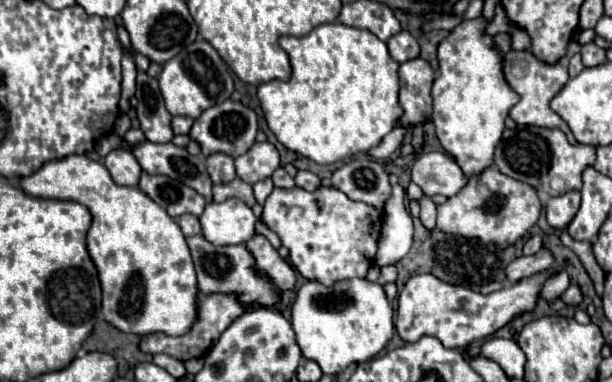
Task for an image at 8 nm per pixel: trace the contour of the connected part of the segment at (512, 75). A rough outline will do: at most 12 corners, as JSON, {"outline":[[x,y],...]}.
{"outline":[[572,40],[557,63],[533,53],[505,55],[505,79],[519,93],[509,117],[521,125],[561,129],[576,145],[549,101],[569,81]]}

